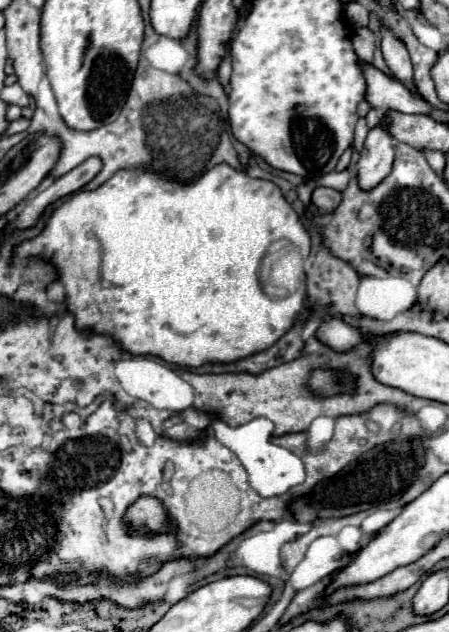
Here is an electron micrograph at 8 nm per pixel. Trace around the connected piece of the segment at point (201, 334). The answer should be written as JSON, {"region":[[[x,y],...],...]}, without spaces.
{"region":[[[222,163],[210,169],[208,173],[204,173],[192,185],[178,185],[174,181],[162,179],[158,173],[150,173],[142,169],[122,169],[104,185],[100,185],[96,191],[80,191],[72,195],[66,203],[62,203],[56,209],[56,213],[52,213],[46,229],[34,241],[26,241],[20,247],[16,247],[16,253],[18,255],[44,253],[54,261],[54,265],[60,269],[60,281],[66,287],[68,309],[74,313],[78,327],[92,327],[98,333],[112,335],[132,355],[154,355],[174,365],[200,367],[202,363],[230,363],[254,355],[258,351],[264,351],[270,345],[274,345],[294,325],[296,315],[304,309],[304,285],[300,285],[292,295],[284,299],[272,299],[262,291],[260,277],[258,277],[258,265],[264,259],[268,247],[280,239],[290,241],[294,247],[310,247],[310,237],[304,225],[300,223],[296,211],[286,203],[280,189],[272,181],[248,177],[246,173],[236,171],[230,165]]]}

